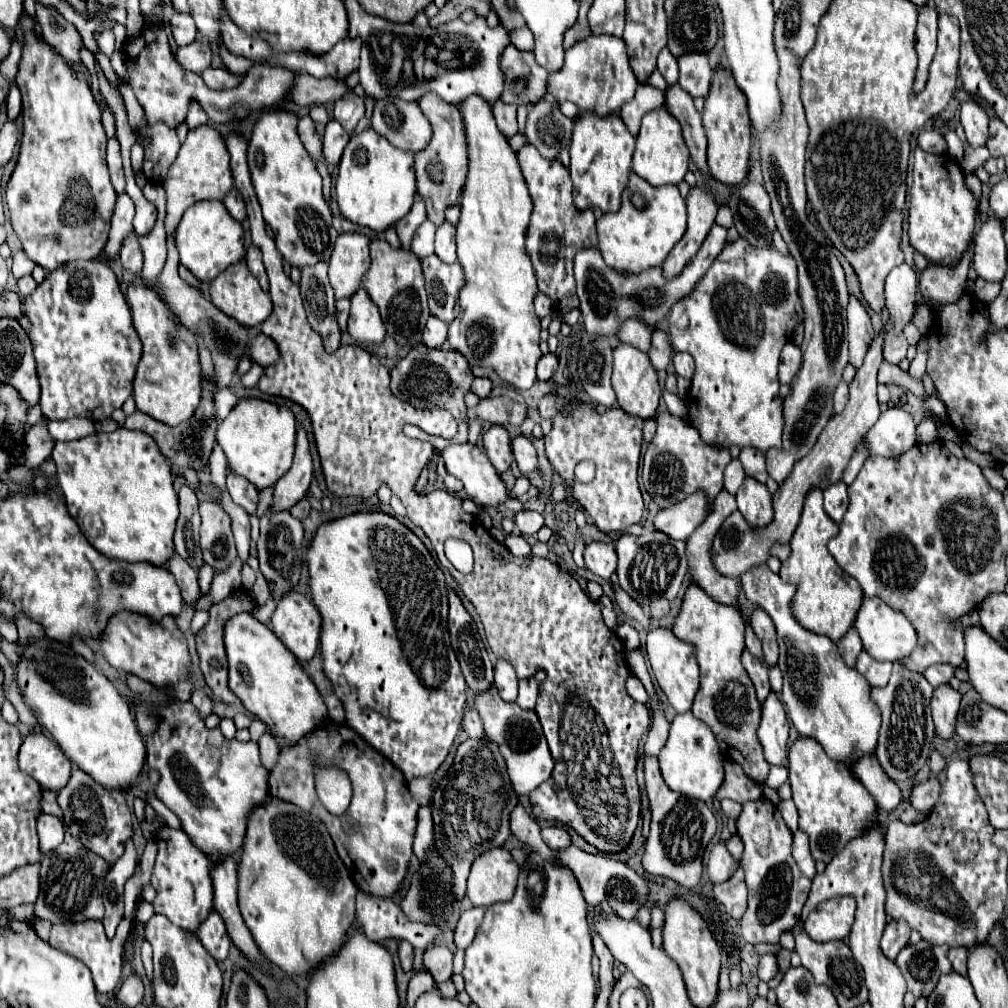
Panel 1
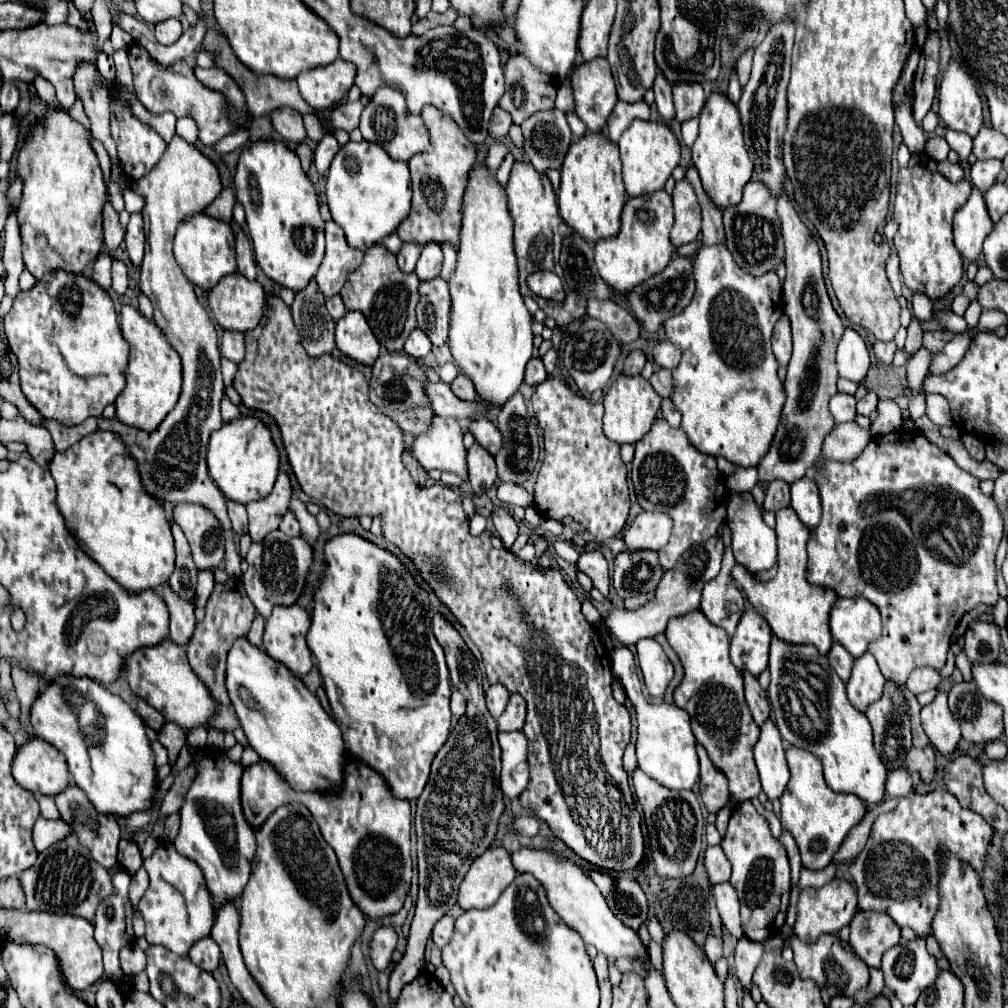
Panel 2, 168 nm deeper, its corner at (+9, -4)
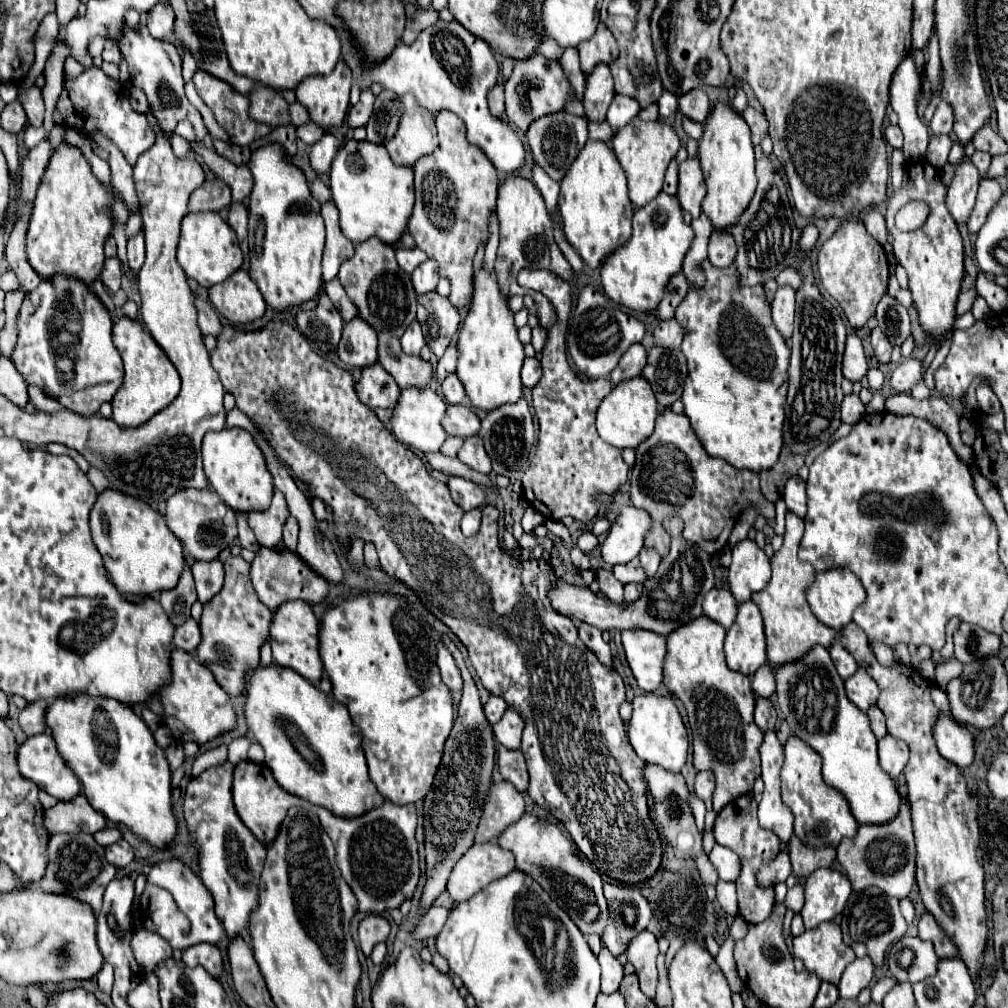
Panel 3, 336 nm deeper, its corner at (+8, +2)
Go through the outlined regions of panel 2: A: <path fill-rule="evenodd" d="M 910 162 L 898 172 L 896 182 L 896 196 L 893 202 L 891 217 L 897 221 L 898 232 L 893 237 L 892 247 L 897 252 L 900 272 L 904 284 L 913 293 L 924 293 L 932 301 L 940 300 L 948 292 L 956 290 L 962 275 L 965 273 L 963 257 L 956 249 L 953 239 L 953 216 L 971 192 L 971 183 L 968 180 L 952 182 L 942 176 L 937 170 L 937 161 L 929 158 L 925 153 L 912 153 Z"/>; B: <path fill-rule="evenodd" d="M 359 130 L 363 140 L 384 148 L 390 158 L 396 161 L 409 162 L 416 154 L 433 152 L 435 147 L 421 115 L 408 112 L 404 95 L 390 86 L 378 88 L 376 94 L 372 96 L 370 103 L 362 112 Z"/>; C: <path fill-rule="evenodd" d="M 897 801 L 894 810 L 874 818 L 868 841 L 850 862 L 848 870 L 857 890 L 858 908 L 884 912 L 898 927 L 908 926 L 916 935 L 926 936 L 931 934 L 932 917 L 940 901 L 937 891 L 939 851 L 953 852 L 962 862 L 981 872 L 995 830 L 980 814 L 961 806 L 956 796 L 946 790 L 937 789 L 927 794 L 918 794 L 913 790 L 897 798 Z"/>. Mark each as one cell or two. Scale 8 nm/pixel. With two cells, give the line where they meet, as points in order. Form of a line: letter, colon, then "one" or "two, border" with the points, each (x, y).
A: one
B: one
C: one

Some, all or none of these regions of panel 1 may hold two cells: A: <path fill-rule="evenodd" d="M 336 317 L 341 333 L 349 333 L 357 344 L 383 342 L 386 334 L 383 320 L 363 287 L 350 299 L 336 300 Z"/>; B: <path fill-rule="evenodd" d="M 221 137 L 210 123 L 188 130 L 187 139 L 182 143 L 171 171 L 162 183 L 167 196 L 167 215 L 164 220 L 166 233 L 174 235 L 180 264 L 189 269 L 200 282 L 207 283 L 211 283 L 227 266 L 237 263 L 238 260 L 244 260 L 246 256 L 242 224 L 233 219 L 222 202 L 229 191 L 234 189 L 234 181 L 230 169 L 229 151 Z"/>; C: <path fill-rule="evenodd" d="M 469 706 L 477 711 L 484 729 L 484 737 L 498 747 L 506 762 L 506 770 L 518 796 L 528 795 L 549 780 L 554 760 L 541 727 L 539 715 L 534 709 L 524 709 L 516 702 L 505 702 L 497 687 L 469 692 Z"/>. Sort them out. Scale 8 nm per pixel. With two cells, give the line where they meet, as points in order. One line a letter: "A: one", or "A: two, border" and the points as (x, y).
A: two, border (350, 299), (348, 315), (346, 331)
B: two, border (221, 200), (205, 198), (193, 203), (180, 217), (173, 234)
C: one

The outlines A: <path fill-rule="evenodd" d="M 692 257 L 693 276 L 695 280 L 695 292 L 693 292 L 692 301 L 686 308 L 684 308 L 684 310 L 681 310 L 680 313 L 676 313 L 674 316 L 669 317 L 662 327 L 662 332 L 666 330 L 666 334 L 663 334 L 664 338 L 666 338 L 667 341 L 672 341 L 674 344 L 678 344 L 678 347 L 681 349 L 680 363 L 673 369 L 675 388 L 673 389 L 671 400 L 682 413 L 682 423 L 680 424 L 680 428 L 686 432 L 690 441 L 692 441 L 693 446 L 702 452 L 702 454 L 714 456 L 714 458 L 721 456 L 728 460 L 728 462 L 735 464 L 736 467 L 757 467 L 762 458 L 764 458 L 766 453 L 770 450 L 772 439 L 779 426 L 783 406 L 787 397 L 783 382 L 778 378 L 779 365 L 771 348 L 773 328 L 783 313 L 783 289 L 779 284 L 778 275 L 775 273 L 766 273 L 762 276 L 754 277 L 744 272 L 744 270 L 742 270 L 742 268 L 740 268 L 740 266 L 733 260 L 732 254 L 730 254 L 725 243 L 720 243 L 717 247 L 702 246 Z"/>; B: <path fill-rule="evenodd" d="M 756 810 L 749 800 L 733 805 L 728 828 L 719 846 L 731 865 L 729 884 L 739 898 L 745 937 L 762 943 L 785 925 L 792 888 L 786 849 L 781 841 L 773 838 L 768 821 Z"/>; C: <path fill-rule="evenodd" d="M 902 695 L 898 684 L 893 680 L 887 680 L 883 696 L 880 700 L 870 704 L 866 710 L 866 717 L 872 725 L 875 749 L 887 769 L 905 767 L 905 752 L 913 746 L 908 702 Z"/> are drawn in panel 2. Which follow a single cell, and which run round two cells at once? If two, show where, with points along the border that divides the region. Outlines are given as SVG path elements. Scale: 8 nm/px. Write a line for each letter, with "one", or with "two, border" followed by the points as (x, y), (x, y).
A: one
B: one
C: one

